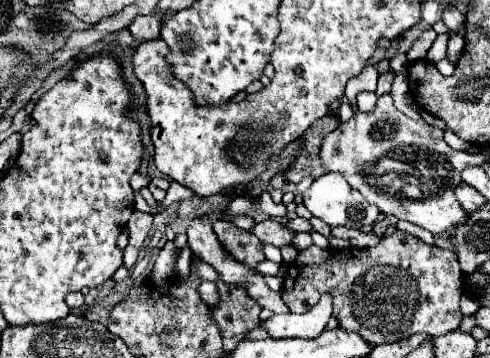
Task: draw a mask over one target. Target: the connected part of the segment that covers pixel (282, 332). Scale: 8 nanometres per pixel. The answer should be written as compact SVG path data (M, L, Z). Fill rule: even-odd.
M322 294L320 302L306 314L274 314L260 322L270 338L316 338L332 316L332 294Z

